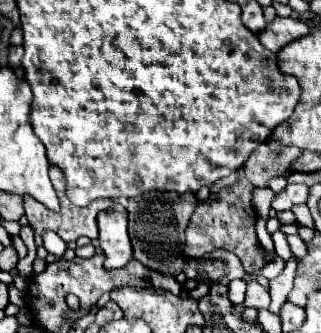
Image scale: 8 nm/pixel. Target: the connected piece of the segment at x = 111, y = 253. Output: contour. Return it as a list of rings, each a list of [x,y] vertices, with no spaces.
[[[116,204],[110,210],[104,210],[102,214],[98,214],[98,226],[100,226],[98,240],[106,256],[104,258],[106,270],[126,266],[134,258],[126,230],[126,208]]]

